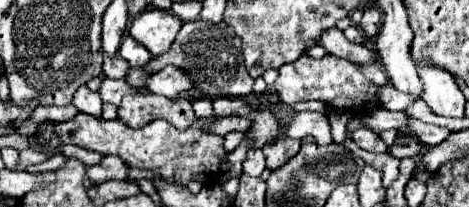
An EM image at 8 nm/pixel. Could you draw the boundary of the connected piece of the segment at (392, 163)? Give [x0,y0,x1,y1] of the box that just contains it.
[346,132,400,188]

